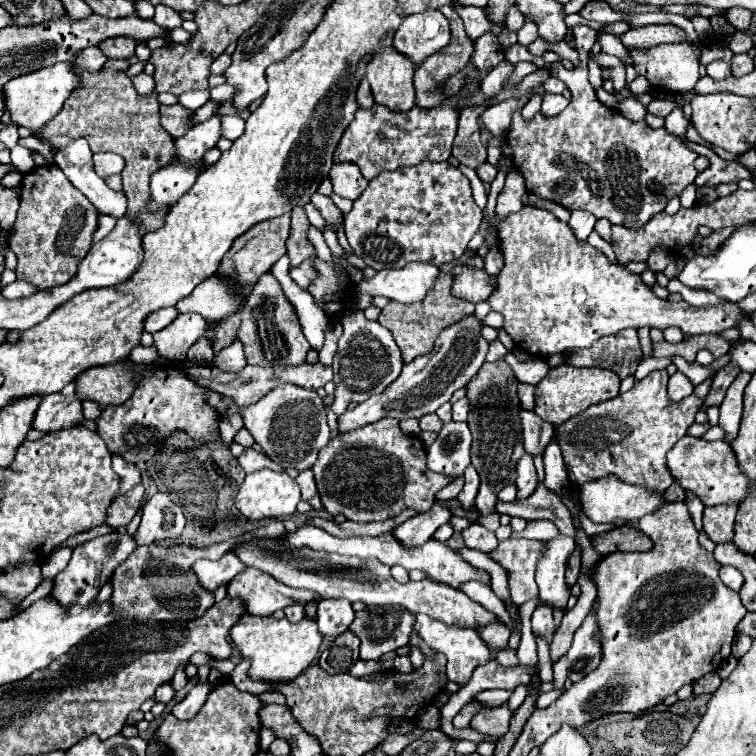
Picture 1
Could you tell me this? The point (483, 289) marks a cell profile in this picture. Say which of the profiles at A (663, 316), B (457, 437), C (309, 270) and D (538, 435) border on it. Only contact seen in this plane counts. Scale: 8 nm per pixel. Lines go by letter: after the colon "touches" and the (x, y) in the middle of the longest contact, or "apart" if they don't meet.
A: touches (492, 288)
B: apart
C: apart
D: apart

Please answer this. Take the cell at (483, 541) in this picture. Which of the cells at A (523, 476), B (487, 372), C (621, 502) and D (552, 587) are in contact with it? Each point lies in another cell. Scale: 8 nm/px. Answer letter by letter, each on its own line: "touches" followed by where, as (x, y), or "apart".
A: apart
B: touches (484, 527)
C: apart
D: apart

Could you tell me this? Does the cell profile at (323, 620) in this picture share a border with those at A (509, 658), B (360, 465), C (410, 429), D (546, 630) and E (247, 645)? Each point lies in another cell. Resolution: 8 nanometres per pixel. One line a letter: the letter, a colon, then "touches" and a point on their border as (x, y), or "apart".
A: apart
B: apart
C: apart
D: apart
E: touches (318, 628)

